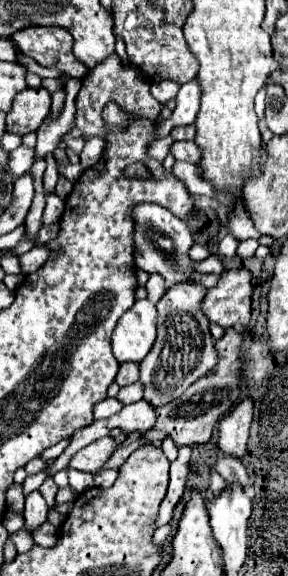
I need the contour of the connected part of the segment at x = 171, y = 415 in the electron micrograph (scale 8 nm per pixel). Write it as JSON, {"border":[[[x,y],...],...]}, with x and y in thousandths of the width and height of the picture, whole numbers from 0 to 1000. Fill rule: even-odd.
{"border":[[[785,573],[785,580],[750,594],[750,608],[764,615],[764,628],[736,646],[701,653],[681,667],[667,667],[611,698],[563,705],[542,712],[542,743],[576,747],[611,774],[632,771],[715,771],[736,760],[736,747],[750,733],[819,705],[833,688],[833,646],[840,646],[840,580],[806,573]],[[750,684],[750,688],[743,688]]]}

